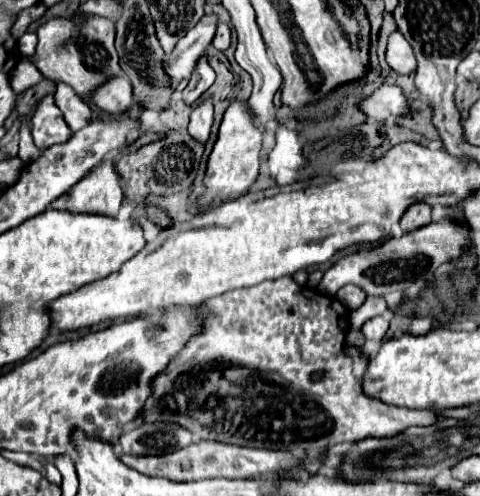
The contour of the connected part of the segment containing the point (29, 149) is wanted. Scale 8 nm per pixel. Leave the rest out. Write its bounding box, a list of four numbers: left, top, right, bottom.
[18,117,40,165]

